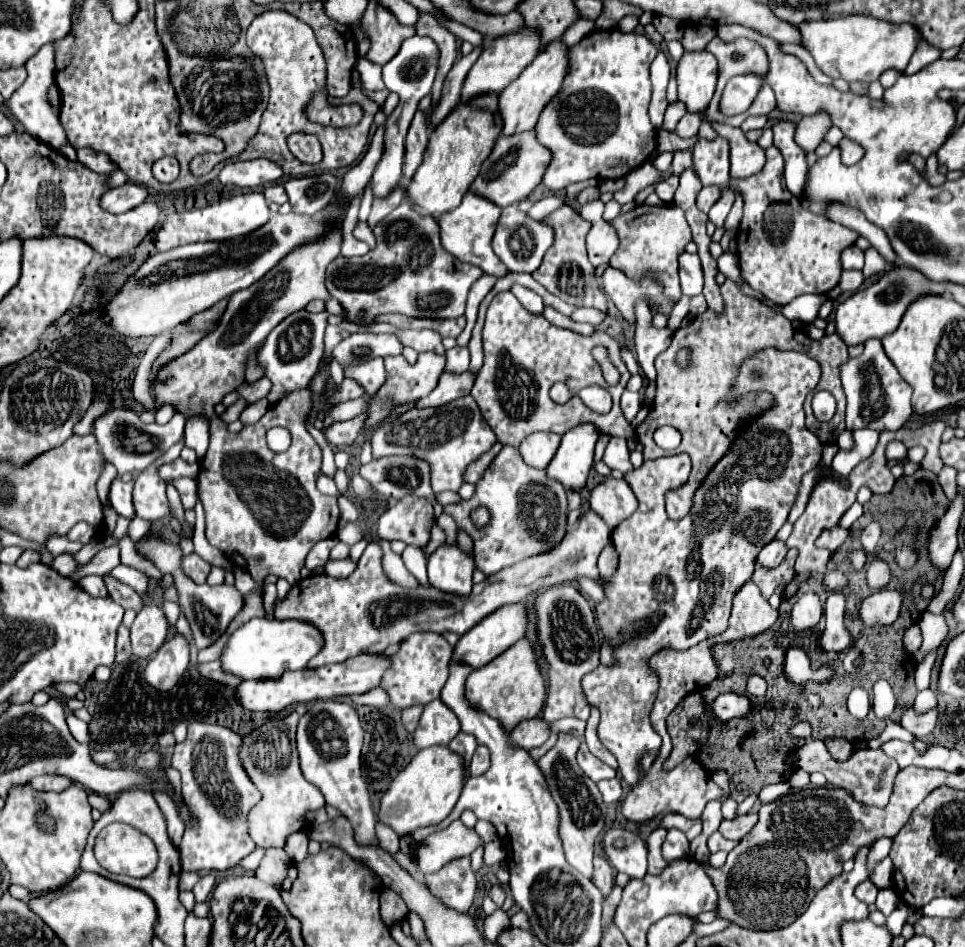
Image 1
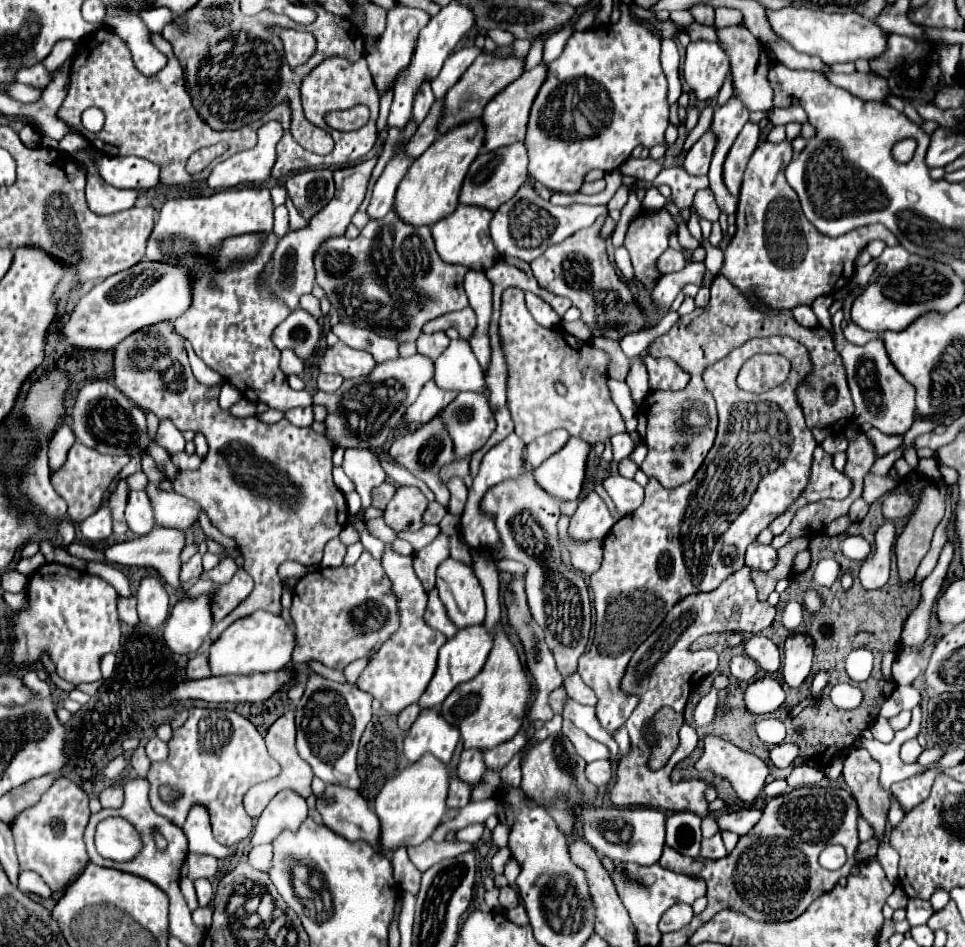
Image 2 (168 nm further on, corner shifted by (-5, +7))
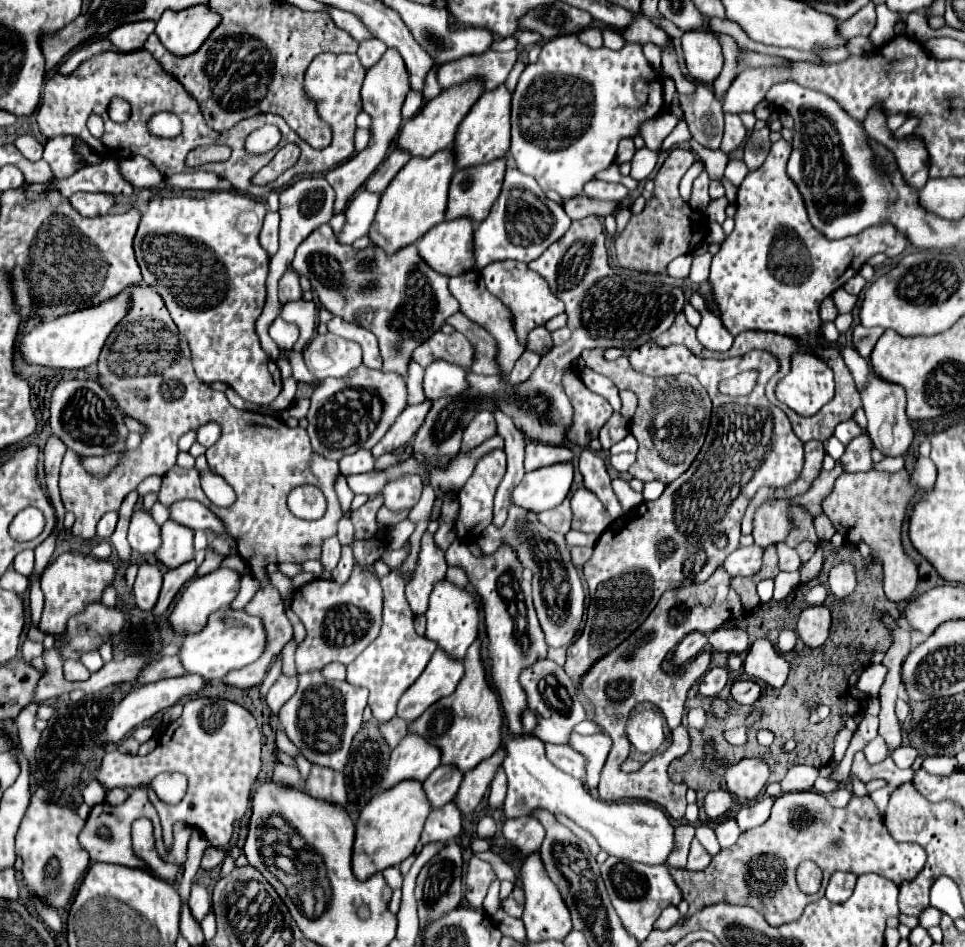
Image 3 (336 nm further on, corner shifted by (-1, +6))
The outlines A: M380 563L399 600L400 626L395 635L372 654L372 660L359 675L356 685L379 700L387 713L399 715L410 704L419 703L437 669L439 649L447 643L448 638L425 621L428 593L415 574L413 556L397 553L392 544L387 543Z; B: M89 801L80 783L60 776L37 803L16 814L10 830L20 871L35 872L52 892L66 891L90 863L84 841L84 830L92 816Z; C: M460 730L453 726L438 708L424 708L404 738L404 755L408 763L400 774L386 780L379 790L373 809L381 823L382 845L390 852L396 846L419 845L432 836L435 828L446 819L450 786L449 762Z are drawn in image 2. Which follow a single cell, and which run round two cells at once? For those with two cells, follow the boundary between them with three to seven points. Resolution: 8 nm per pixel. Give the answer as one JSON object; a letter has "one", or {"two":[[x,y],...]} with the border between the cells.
{"A":"one","B":"one","C":{"two":[[408,763],[415,761],[424,753],[430,752],[447,764]]}}

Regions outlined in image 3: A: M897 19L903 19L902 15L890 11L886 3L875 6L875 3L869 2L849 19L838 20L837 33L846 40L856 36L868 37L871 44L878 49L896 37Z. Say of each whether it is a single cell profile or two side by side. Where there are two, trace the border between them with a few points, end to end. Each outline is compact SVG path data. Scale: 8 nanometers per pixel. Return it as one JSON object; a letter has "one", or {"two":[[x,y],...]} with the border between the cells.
{"A":{"two":[[876,6],[875,23],[868,36]]}}

